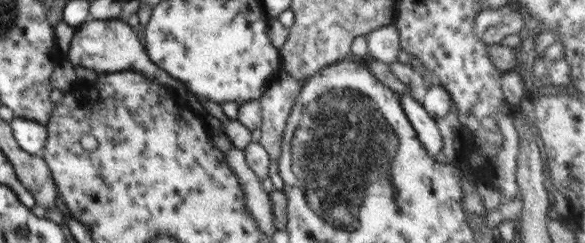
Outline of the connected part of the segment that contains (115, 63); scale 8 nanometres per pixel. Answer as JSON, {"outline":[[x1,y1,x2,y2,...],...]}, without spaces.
{"outline":[[90,18,89,21,81,24,73,36,68,51,64,53,62,61,68,61,73,66,81,65,85,69,93,69,99,74,137,70,163,84,172,95,187,97,190,92,183,82,172,78,164,69,150,60,141,40,137,38,136,30,121,19,95,20]]}

